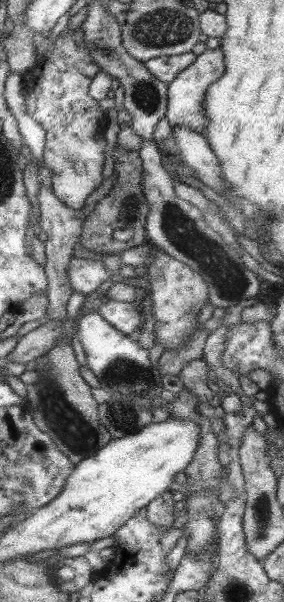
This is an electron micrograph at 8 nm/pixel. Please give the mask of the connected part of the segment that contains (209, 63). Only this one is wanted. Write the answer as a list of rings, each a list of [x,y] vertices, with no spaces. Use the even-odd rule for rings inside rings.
[[[221,49],[205,50],[201,55],[197,55],[193,63],[186,69],[179,72],[173,82],[167,86],[166,99],[167,105],[164,116],[172,127],[184,127],[191,129],[195,133],[204,135],[207,133],[208,125],[210,125],[210,117],[207,117],[206,109],[204,108],[203,96],[207,93],[207,88],[218,81],[219,77],[225,71],[225,59],[221,54]]]

